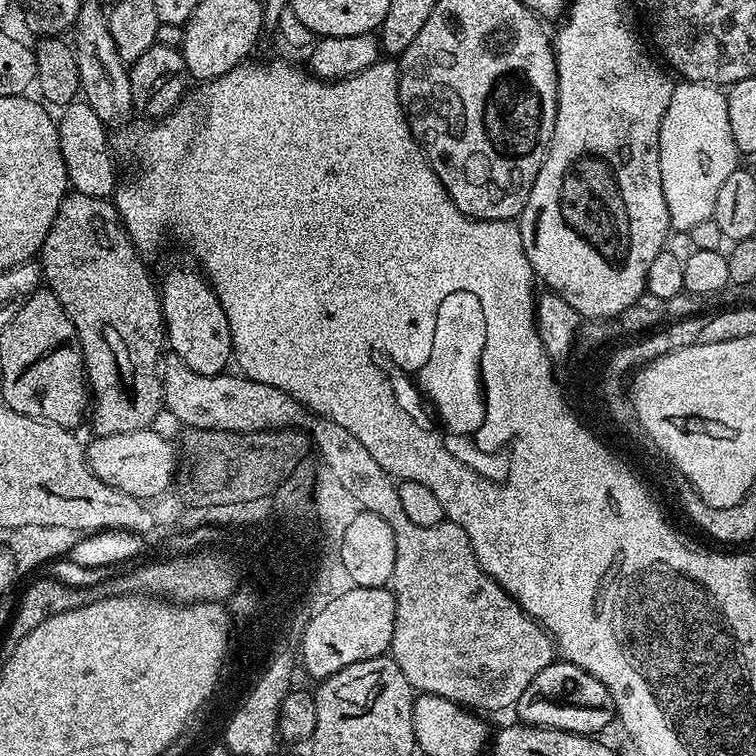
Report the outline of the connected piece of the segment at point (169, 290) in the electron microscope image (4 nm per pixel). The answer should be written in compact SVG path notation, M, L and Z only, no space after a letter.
M172 268L158 284L160 306L164 309L166 344L171 355L177 356L196 374L218 376L229 371L234 360L232 335L226 314L216 297L216 291L203 271L192 268Z

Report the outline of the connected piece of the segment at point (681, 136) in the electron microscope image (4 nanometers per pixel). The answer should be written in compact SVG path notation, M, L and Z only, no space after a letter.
M677 83L670 94L670 104L660 123L658 150L662 170L662 194L668 203L669 225L675 231L677 228L682 234L688 234L700 222L713 219L718 190L722 190L722 182L726 182L726 178L736 172L736 159L741 159L742 156L734 142L734 134L730 134L727 95L719 87L710 84Z

